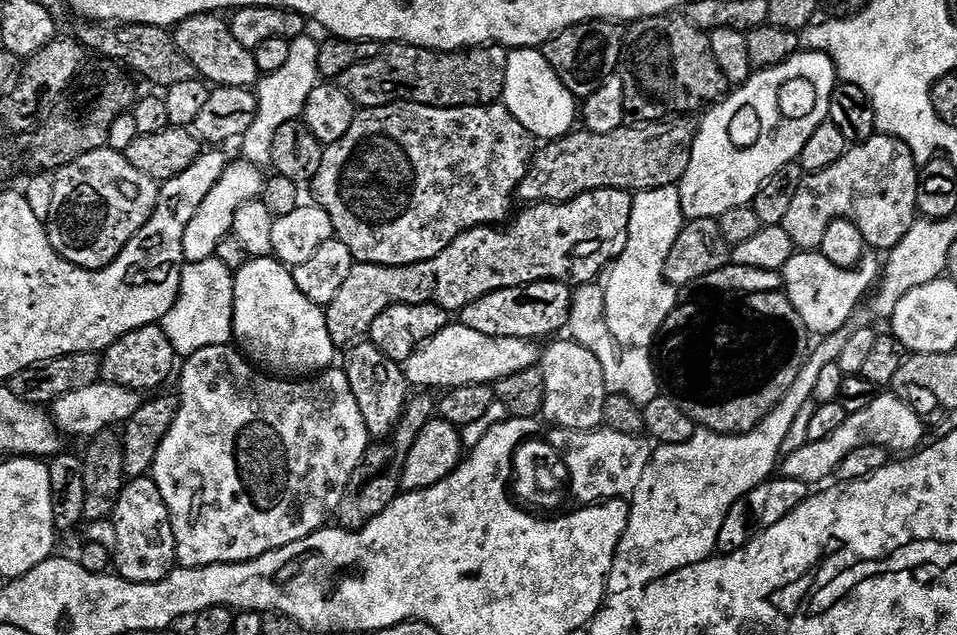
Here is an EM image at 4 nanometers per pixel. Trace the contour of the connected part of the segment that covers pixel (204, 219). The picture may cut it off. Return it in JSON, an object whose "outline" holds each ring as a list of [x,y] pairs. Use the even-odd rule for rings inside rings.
{"outline":[[[243,158],[233,159],[229,163],[222,178],[218,178],[214,190],[210,190],[210,194],[206,194],[206,202],[202,202],[202,206],[198,206],[198,214],[194,214],[194,218],[190,218],[190,226],[186,226],[186,238],[182,240],[182,250],[187,263],[210,260],[217,255],[216,243],[224,235],[227,237],[231,233],[234,214],[238,210],[238,206],[251,200],[261,199],[266,176],[265,173],[260,172],[263,171],[257,165],[251,164]]]}

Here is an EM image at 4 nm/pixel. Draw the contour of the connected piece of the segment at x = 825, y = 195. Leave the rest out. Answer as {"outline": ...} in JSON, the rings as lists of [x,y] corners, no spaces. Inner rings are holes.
{"outline":[[[875,134],[868,141],[851,145],[834,166],[805,175],[783,228],[796,250],[815,252],[822,246],[822,234],[826,234],[830,222],[849,220],[862,230],[869,249],[890,250],[910,234],[910,226],[917,222],[920,174],[907,139]]]}

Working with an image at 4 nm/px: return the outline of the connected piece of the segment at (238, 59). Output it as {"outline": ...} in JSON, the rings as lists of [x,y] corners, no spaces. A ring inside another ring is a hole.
{"outline":[[[203,12],[186,18],[181,24],[175,25],[174,35],[178,50],[190,58],[190,66],[194,66],[199,79],[217,88],[242,86],[255,89],[262,74],[254,62],[252,49],[244,48],[242,42],[234,38],[232,25],[223,15]]]}

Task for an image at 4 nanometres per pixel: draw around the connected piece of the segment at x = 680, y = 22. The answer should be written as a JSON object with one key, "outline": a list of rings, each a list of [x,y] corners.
{"outline":[[[683,14],[651,16],[629,23],[624,34],[624,54],[620,57],[618,75],[624,87],[624,115],[632,124],[651,124],[654,120],[672,118],[677,114],[699,113],[724,99],[730,91],[726,75],[711,52],[709,33],[695,28]]]}

